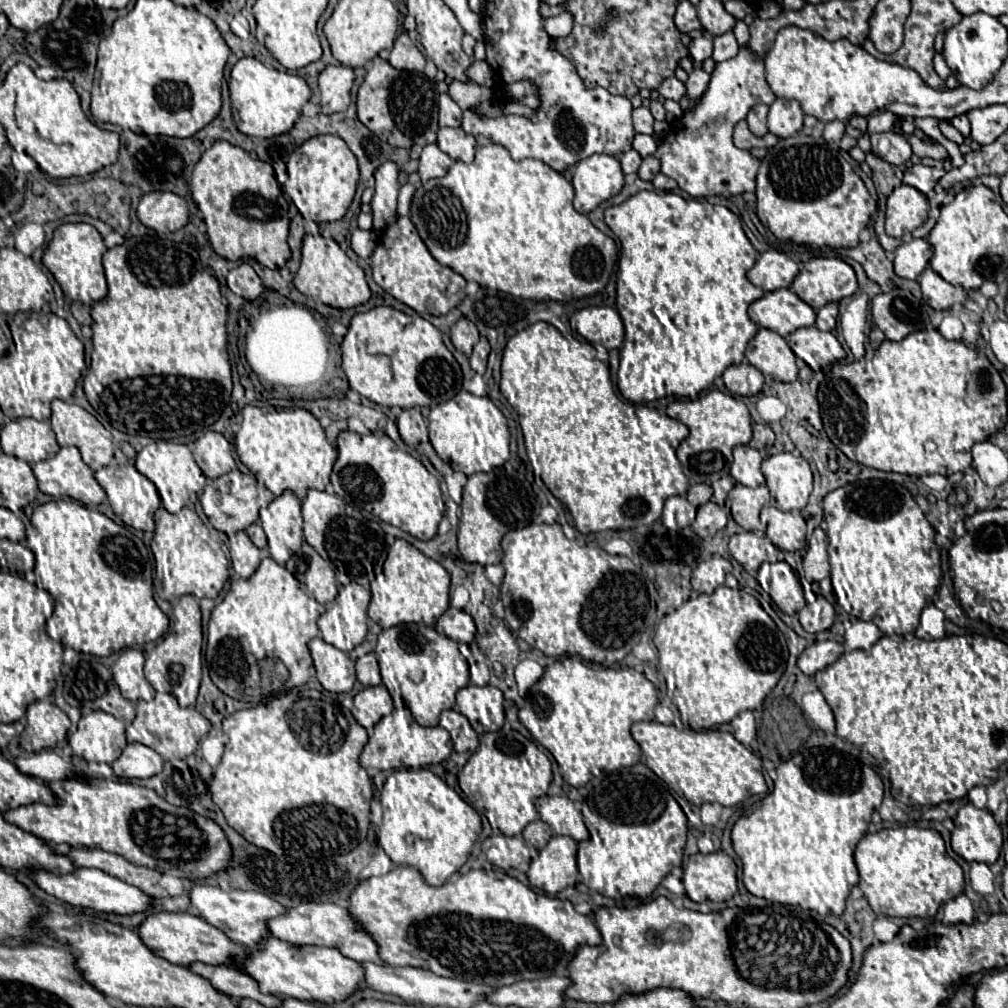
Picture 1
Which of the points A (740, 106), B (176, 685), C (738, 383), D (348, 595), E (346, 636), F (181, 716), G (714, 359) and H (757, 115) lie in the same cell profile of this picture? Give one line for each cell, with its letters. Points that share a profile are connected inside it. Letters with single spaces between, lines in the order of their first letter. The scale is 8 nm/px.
A
B
C
D E
F
G
H

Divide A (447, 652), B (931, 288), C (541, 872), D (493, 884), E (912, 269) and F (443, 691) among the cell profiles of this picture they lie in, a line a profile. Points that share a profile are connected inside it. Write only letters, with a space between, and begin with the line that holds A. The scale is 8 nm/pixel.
A F
B
C
D
E

